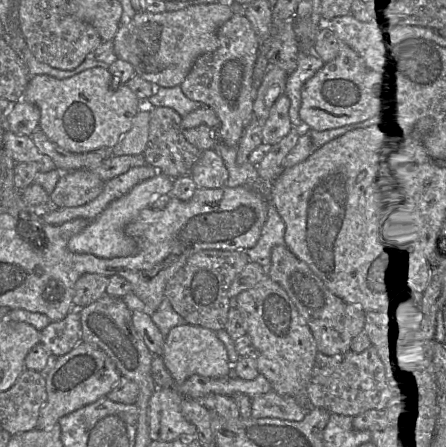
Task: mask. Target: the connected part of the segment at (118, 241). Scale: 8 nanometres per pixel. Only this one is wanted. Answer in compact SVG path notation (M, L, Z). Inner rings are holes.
M158 173L155 177L147 179L121 198L112 202L94 220L68 242L68 249L73 253L92 254L100 258L116 258L134 255L137 251L136 241L125 232L126 226L146 208L151 208L154 200L162 195L170 195L173 179Z

